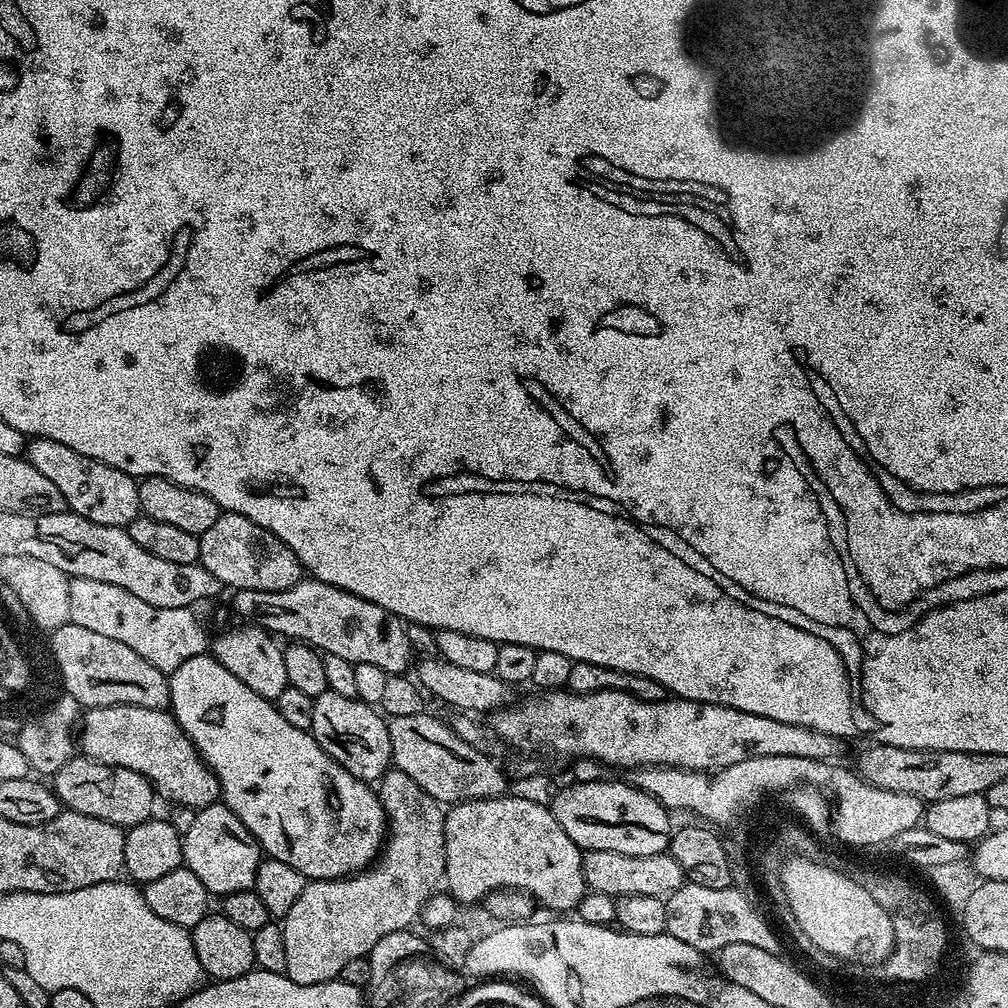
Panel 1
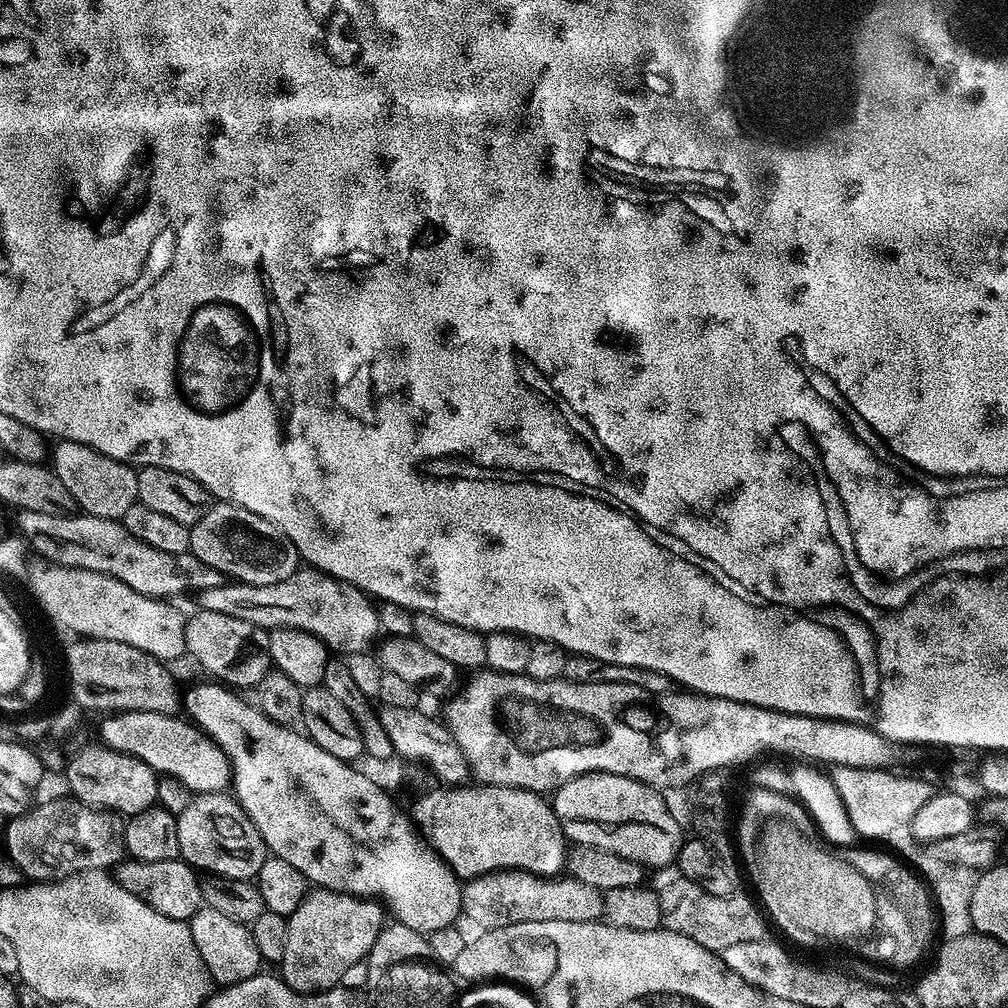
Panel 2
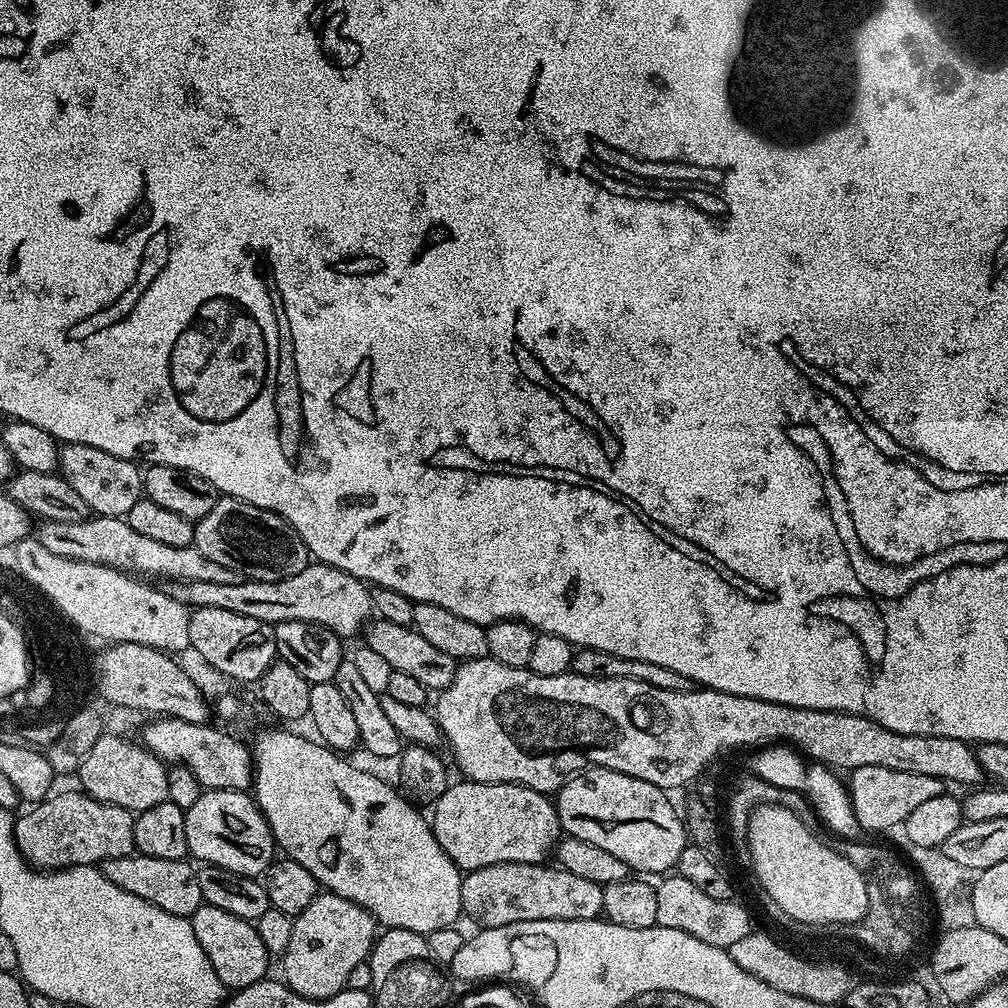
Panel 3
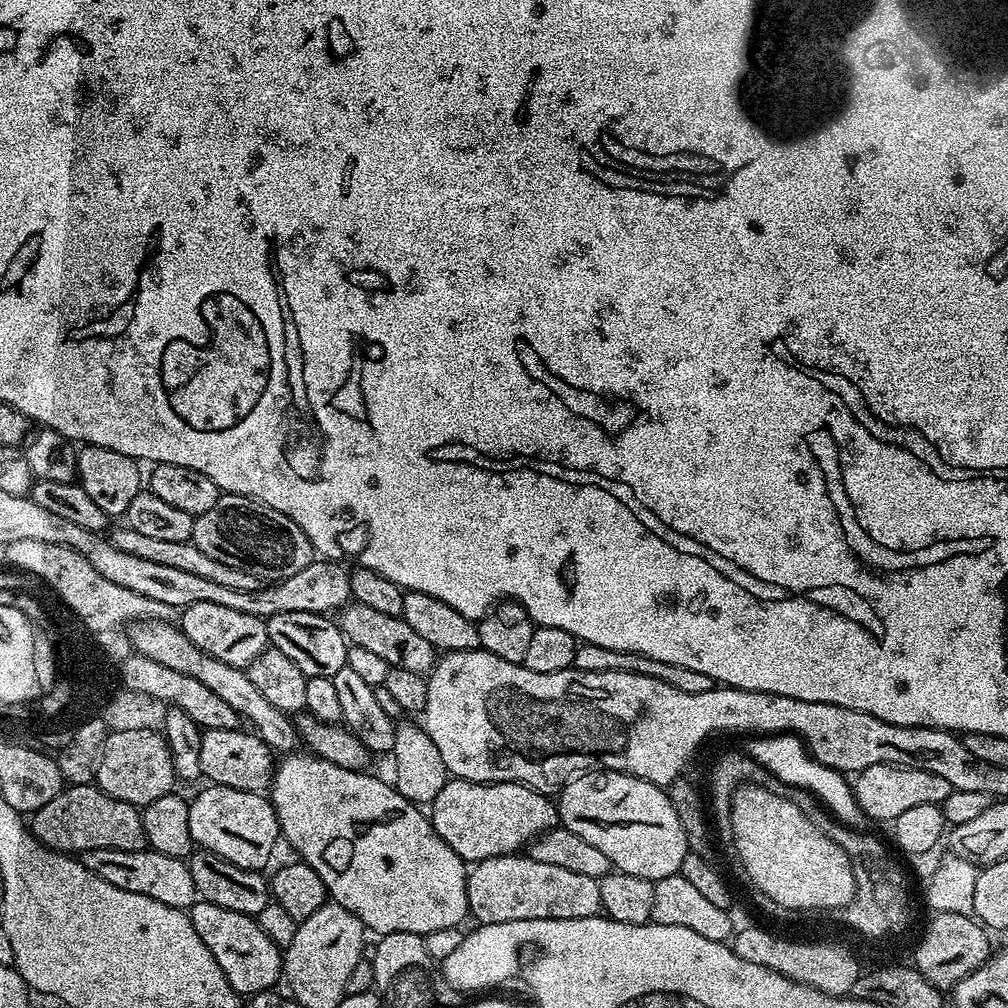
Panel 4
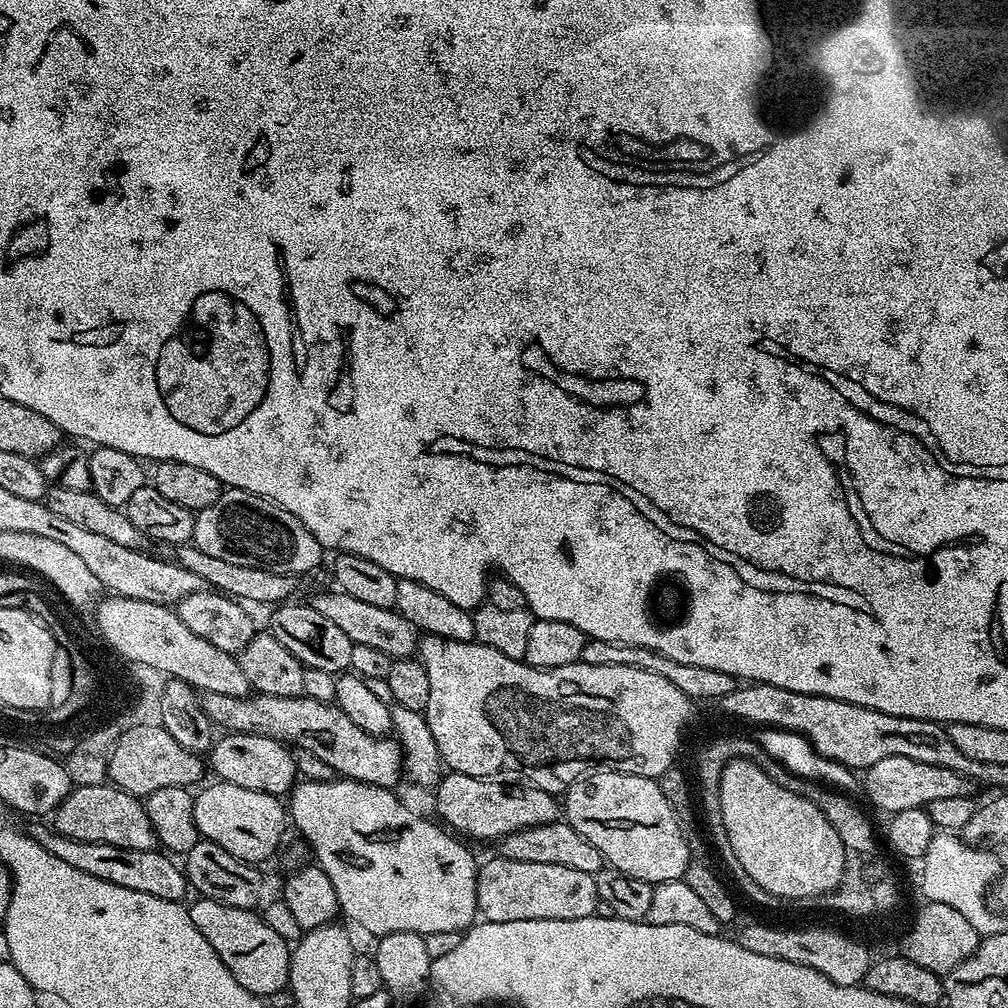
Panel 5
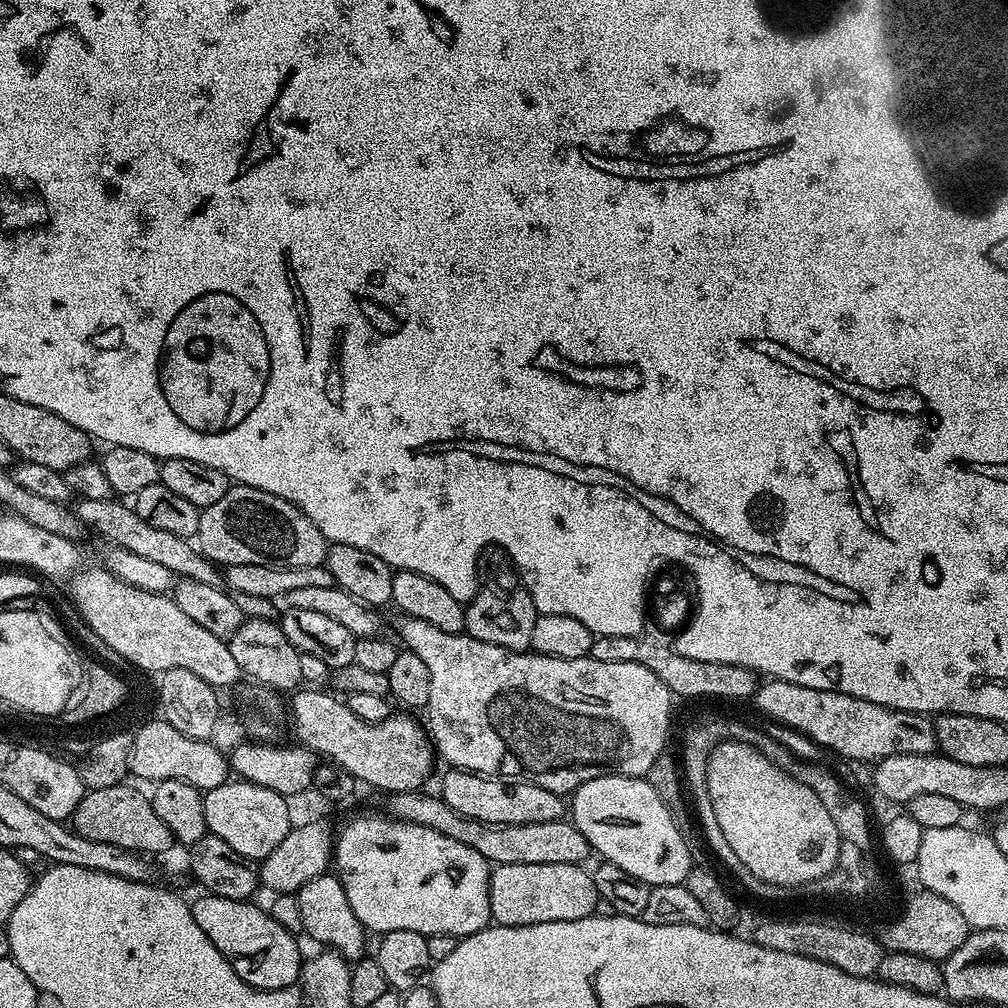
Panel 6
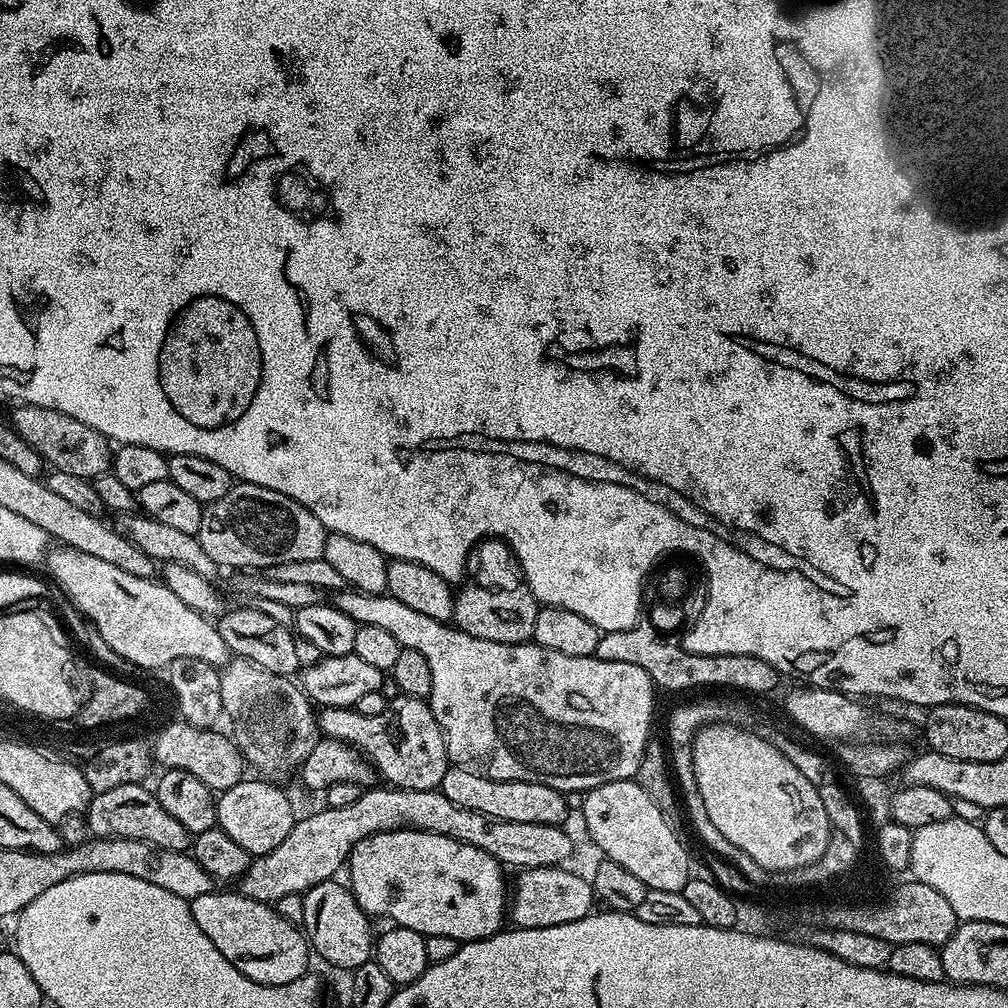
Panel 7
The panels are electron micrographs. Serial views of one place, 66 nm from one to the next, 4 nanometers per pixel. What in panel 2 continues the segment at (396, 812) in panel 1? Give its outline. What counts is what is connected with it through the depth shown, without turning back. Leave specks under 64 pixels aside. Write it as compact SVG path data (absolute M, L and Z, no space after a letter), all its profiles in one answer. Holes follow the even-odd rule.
M328 888L309 891L298 910L294 910L294 914L288 917L286 955L278 966L280 979L295 992L326 992L329 988L337 987L342 973L354 962L367 957L370 946L374 946L374 938L378 938L378 934L384 929L385 909L380 909L379 906L381 907L375 899L352 896L348 892L332 892Z

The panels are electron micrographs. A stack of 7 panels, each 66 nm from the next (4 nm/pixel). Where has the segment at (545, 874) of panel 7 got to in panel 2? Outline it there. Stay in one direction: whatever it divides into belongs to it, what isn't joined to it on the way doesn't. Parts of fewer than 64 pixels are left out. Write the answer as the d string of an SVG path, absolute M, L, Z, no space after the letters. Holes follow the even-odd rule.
M505 870L490 875L478 876L467 881L461 889L461 909L465 919L472 920L479 929L501 929L503 926L517 925L518 922L570 921L595 923L604 915L603 893L584 882L566 876L563 878L545 878L532 873Z

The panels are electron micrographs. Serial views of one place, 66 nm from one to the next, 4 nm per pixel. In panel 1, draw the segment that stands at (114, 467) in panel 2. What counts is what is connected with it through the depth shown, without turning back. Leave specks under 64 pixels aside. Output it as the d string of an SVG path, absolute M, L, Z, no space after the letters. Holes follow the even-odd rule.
M32 438L26 444L26 459L32 463L34 470L39 470L58 490L68 503L67 511L78 514L82 518L90 518L90 522L98 522L102 526L118 526L127 528L134 518L142 515L138 502L137 477L126 474L114 466L106 466L106 462L98 462L94 458L86 458L86 454L78 454L78 450L70 450L70 446L62 446L62 442Z

